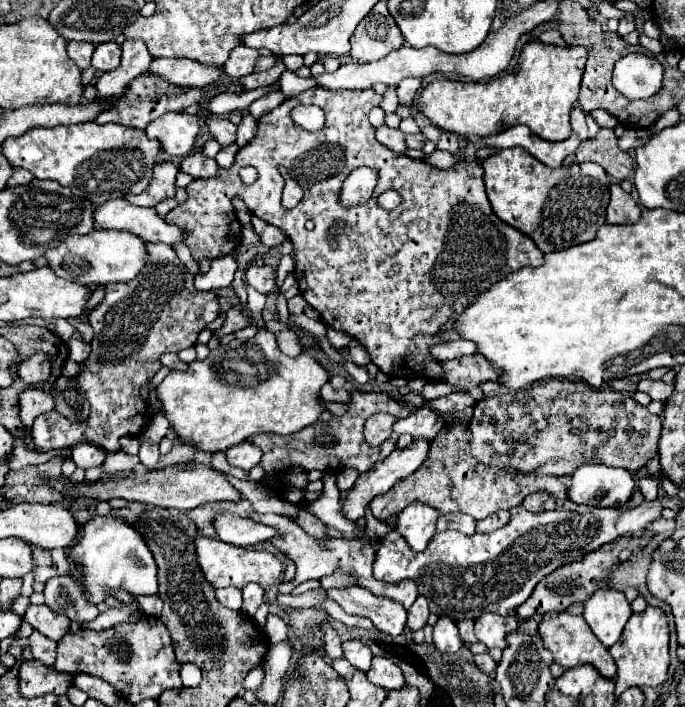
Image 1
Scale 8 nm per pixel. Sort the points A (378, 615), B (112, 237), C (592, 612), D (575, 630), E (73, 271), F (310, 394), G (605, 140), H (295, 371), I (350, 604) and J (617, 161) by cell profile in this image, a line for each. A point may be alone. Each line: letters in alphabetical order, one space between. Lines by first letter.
A I
B E
C
D
F H
G J

